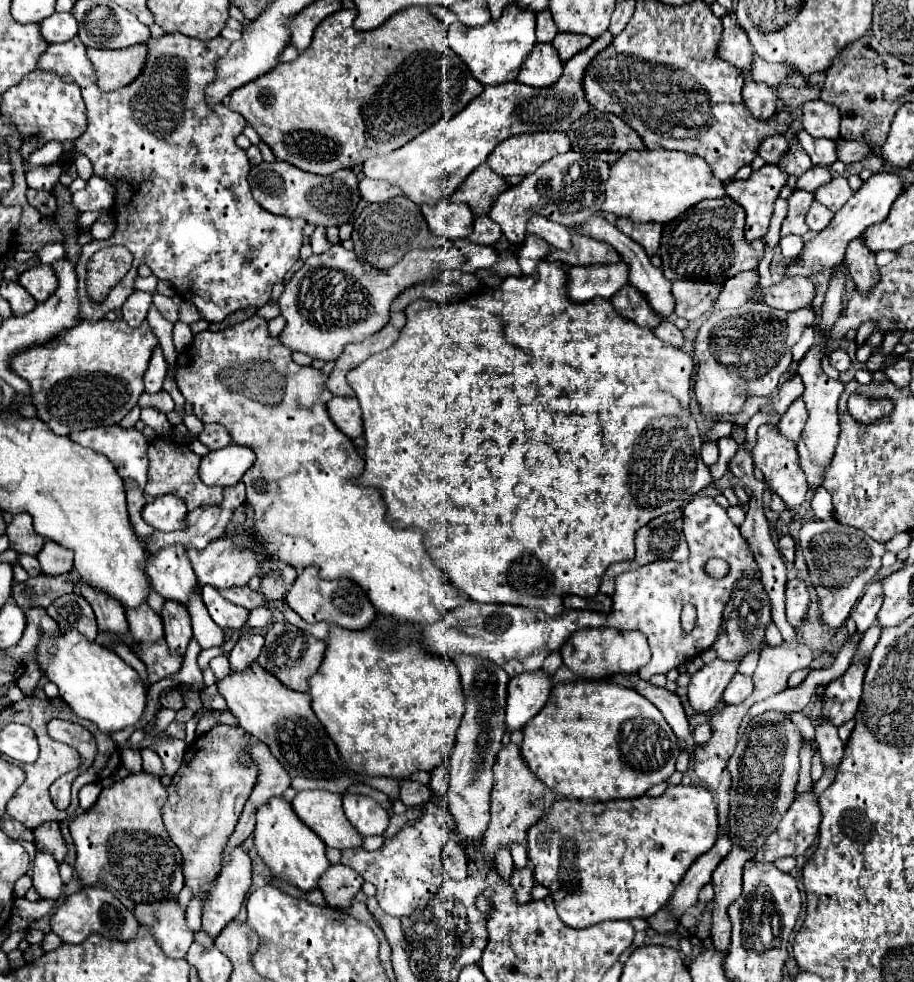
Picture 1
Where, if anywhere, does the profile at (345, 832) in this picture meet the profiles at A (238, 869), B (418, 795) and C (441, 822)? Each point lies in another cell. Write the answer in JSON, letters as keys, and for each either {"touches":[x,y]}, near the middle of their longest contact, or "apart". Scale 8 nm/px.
{"A":"apart","B":"apart","C":{"touches":[351,848]}}

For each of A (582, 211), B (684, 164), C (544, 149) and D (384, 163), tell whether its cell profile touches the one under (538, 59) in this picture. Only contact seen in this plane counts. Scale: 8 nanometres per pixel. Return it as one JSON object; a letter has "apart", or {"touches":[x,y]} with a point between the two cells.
{"A":"apart","B":"apart","C":"apart","D":{"touches":[546,85]}}

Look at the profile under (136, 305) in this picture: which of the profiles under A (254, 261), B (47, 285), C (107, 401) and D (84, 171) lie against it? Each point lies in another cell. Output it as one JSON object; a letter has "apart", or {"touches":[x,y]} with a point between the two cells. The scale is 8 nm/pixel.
{"A":{"touches":[125,301]},"B":"apart","C":{"touches":[130,325]},"D":"apart"}

